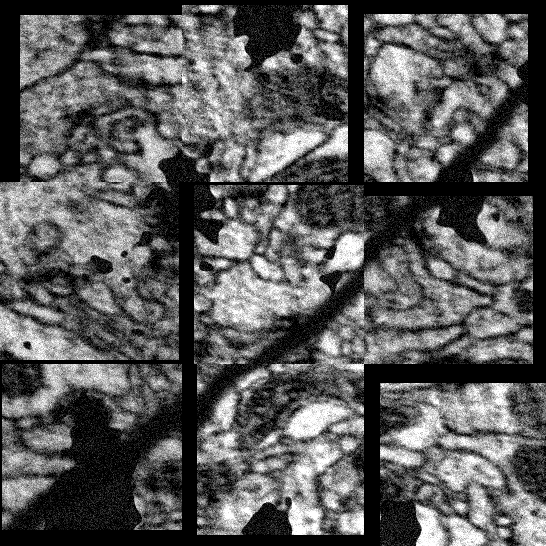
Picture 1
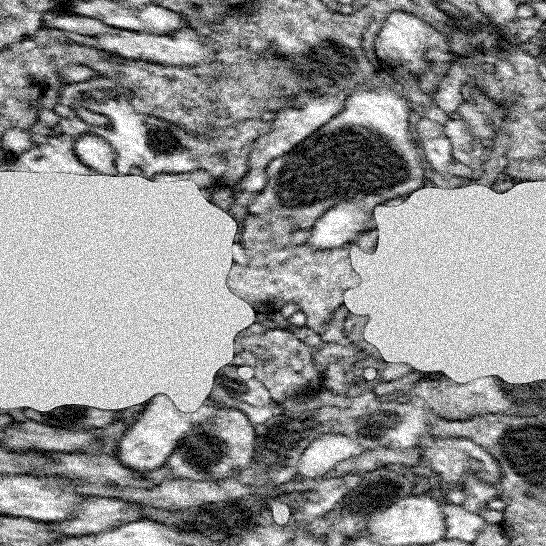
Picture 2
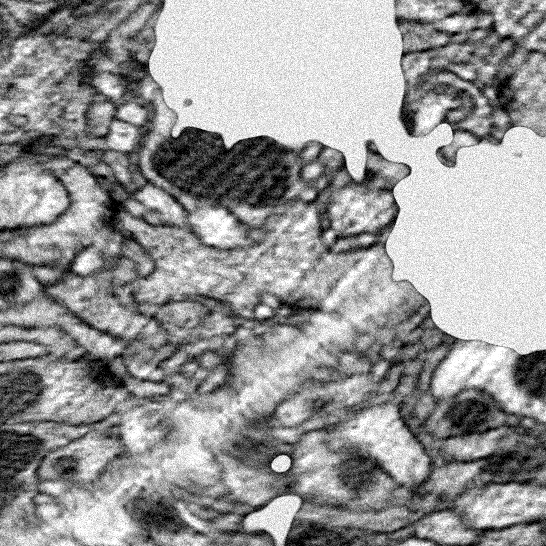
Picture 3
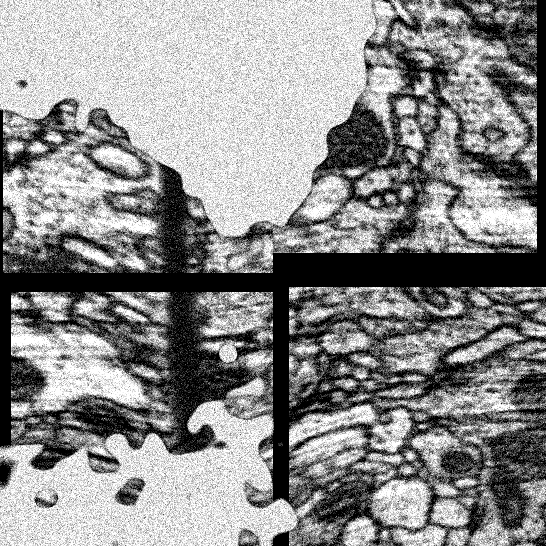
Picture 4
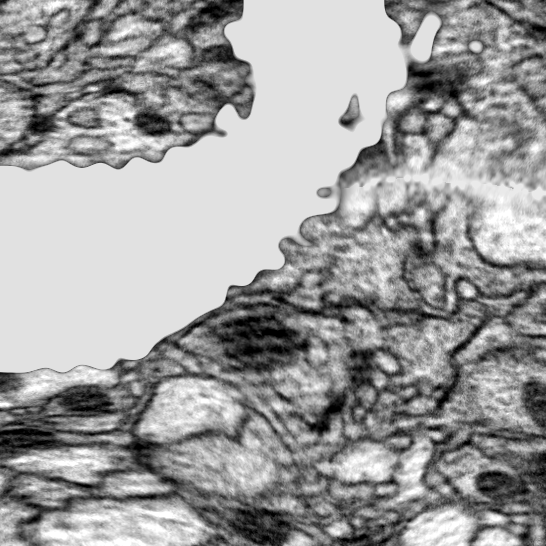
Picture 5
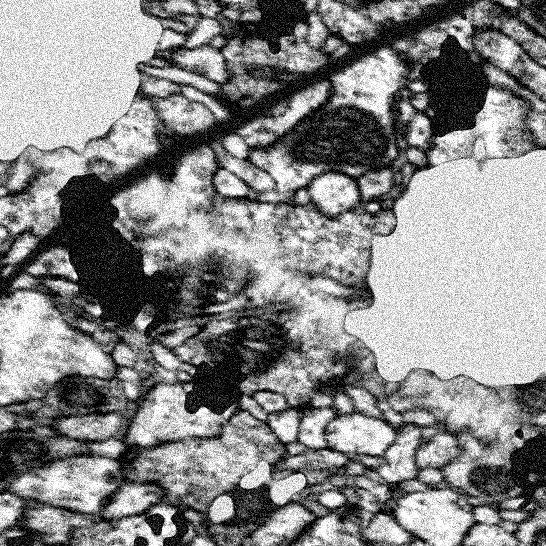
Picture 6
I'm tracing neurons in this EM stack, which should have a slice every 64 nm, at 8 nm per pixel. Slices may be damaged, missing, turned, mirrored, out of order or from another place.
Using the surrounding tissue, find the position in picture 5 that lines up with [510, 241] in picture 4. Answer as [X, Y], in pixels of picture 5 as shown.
[528, 263]

